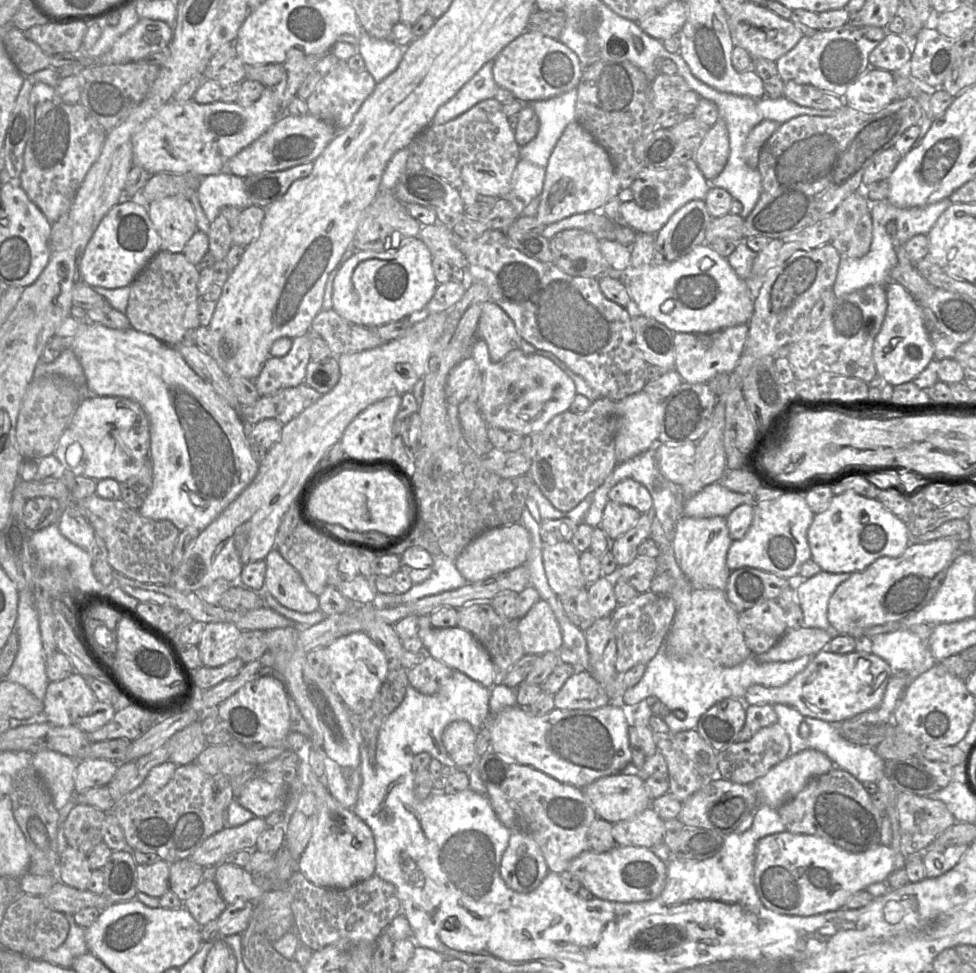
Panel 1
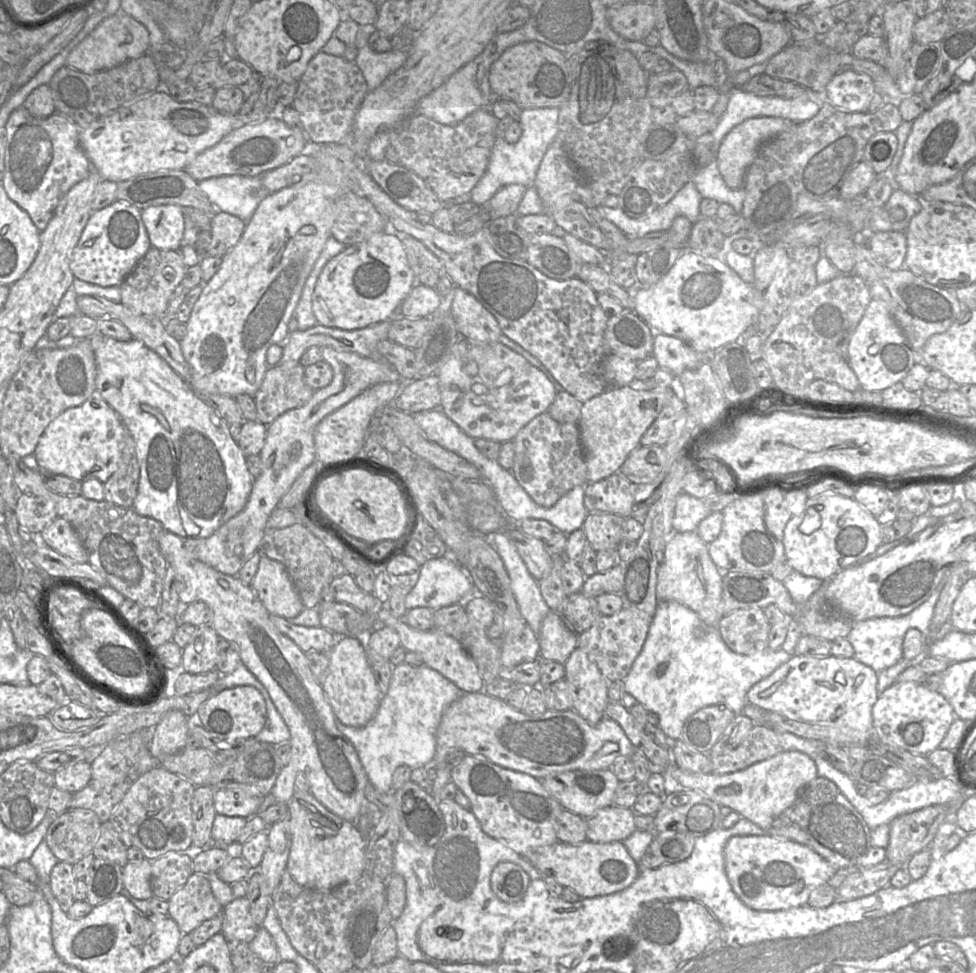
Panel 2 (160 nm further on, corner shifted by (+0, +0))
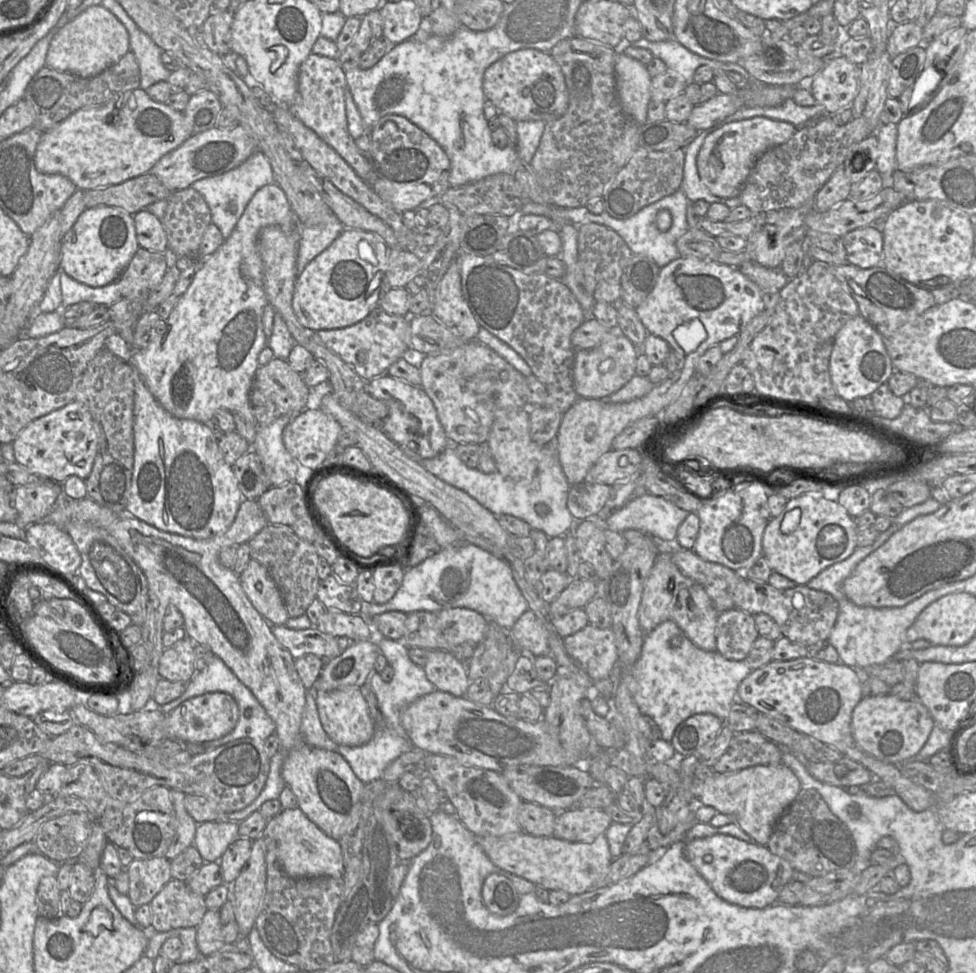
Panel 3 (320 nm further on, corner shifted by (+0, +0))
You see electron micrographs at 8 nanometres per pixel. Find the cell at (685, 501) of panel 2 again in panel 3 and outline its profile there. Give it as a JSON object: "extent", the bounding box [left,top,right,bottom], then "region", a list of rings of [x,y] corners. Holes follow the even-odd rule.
{"extent":[603,493,688,541],"region":[[[646,493],[610,514],[603,523],[613,531],[635,529],[654,540],[672,541],[688,513],[663,497]]]}

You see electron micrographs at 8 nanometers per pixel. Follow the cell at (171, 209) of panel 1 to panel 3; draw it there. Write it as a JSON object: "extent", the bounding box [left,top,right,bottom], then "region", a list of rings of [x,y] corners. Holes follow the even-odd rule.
{"extent":[133,209,168,252],"region":[[[142,209],[133,214],[136,236],[140,248],[155,252],[168,249],[167,236],[158,217]]]}

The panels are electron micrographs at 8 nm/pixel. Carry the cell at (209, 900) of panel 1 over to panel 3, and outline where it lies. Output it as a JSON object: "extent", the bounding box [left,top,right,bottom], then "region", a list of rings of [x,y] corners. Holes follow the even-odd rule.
{"extent":[149,880,208,932],"region":[[[170,880],[149,903],[152,922],[149,931],[166,932],[196,927],[208,911],[205,896],[193,892],[186,881]]]}

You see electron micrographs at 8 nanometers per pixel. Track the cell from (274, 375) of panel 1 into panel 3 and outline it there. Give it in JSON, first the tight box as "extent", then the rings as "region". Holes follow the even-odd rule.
{"extent":[316,308,413,381],"region":[[[376,308],[354,325],[316,333],[328,349],[349,364],[365,381],[387,374],[395,361],[405,354],[413,354],[408,350],[409,316],[391,315],[380,308]]]}

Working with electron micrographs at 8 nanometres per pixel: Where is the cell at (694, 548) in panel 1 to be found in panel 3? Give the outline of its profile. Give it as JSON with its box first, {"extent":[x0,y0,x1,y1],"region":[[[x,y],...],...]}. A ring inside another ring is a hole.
{"extent":[638,553,718,651],"region":[[[659,553],[645,581],[638,609],[638,621],[644,634],[670,620],[678,625],[695,646],[705,651],[715,651],[718,614],[704,588],[681,573],[672,561],[671,553]]]}

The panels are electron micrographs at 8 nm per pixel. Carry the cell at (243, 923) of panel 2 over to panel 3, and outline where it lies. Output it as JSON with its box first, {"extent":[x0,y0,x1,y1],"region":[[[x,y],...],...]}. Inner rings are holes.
{"extent":[197,910,226,956],"region":[[[208,910],[197,926],[197,947],[203,956],[226,948],[219,910]]]}

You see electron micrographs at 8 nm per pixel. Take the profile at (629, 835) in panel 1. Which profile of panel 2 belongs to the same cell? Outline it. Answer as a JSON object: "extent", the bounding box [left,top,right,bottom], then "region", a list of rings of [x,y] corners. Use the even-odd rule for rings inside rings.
{"extent":[586,805,637,843],"region":[[[615,805],[598,810],[586,819],[586,839],[594,843],[622,842],[637,828],[632,808]]]}

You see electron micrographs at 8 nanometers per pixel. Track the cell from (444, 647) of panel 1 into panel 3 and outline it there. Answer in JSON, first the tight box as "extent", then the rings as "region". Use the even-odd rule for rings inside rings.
{"extent":[423,649,471,697],"region":[[[440,649],[429,650],[427,662],[423,667],[436,690],[448,692],[456,697],[465,696],[471,681],[464,662],[454,654]]]}

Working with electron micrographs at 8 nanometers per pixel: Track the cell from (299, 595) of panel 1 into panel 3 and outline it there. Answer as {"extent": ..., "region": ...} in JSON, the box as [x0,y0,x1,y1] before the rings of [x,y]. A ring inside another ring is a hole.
{"extent":[239,559,289,625],"region":[[[251,559],[239,579],[253,607],[270,625],[286,623],[289,615],[281,593],[263,565]]]}

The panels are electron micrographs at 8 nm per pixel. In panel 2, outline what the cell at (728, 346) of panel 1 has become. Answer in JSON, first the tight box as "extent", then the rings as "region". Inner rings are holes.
{"extent":[653,333,708,376],"region":[[[656,333],[653,356],[660,367],[679,376],[686,369],[696,369],[708,361],[708,355],[695,351],[686,342],[666,334]]]}

